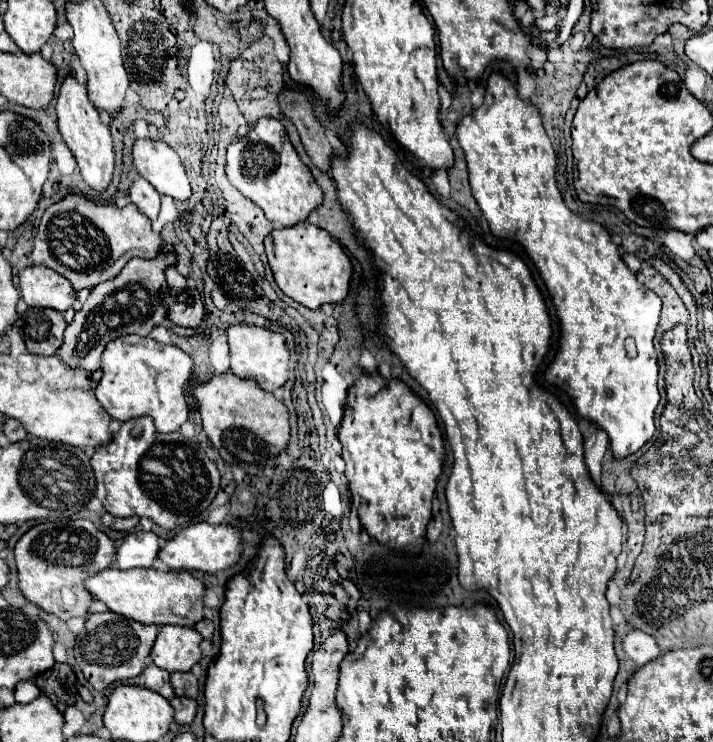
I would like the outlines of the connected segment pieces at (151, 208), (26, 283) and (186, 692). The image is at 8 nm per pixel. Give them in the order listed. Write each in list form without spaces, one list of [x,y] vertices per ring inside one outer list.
[[[139,178],[133,182],[129,196],[131,196],[131,202],[137,204],[137,208],[141,208],[145,216],[149,216],[151,220],[157,220],[161,196],[145,178]]]
[[[27,266],[19,274],[19,292],[27,306],[65,312],[77,298],[69,280],[45,266]]]
[[[175,672],[171,674],[171,684],[175,688],[177,696],[189,696],[189,698],[197,698],[199,690],[197,690],[197,678],[191,672]]]

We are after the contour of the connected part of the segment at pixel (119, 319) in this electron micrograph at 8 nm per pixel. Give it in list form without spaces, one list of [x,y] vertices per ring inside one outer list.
[[[175,252],[159,254],[153,260],[141,260],[133,258],[129,260],[119,276],[113,280],[97,284],[83,308],[75,314],[73,322],[65,328],[63,346],[57,350],[63,362],[69,366],[83,366],[89,372],[101,366],[101,354],[105,346],[123,336],[123,334],[137,334],[137,336],[149,336],[149,332],[163,324],[169,316],[169,308],[165,308],[165,302],[161,300],[165,292],[165,268],[173,266],[177,260]]]

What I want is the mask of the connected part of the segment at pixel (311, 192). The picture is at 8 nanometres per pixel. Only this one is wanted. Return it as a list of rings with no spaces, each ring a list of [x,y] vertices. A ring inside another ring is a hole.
[[[261,118],[259,124],[255,126],[253,134],[255,134],[255,140],[251,140],[251,136],[249,136],[249,142],[247,142],[247,158],[245,158],[245,138],[235,140],[227,148],[227,166],[225,166],[225,172],[227,172],[229,182],[243,196],[251,198],[257,206],[261,206],[261,210],[265,212],[267,220],[271,220],[273,224],[277,224],[277,226],[283,228],[283,226],[295,226],[299,222],[305,222],[309,218],[309,214],[315,208],[321,206],[321,202],[323,202],[323,190],[317,186],[317,182],[311,176],[311,170],[301,162],[301,158],[293,150],[291,142],[287,138],[285,126],[281,126],[279,120],[275,120],[275,118]]]

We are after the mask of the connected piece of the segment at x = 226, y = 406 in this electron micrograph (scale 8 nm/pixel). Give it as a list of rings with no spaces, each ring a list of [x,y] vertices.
[[[227,372],[197,386],[193,396],[203,418],[203,430],[225,462],[245,468],[247,474],[261,474],[265,460],[287,450],[291,438],[289,410],[273,394],[253,384],[253,380],[243,380]]]

